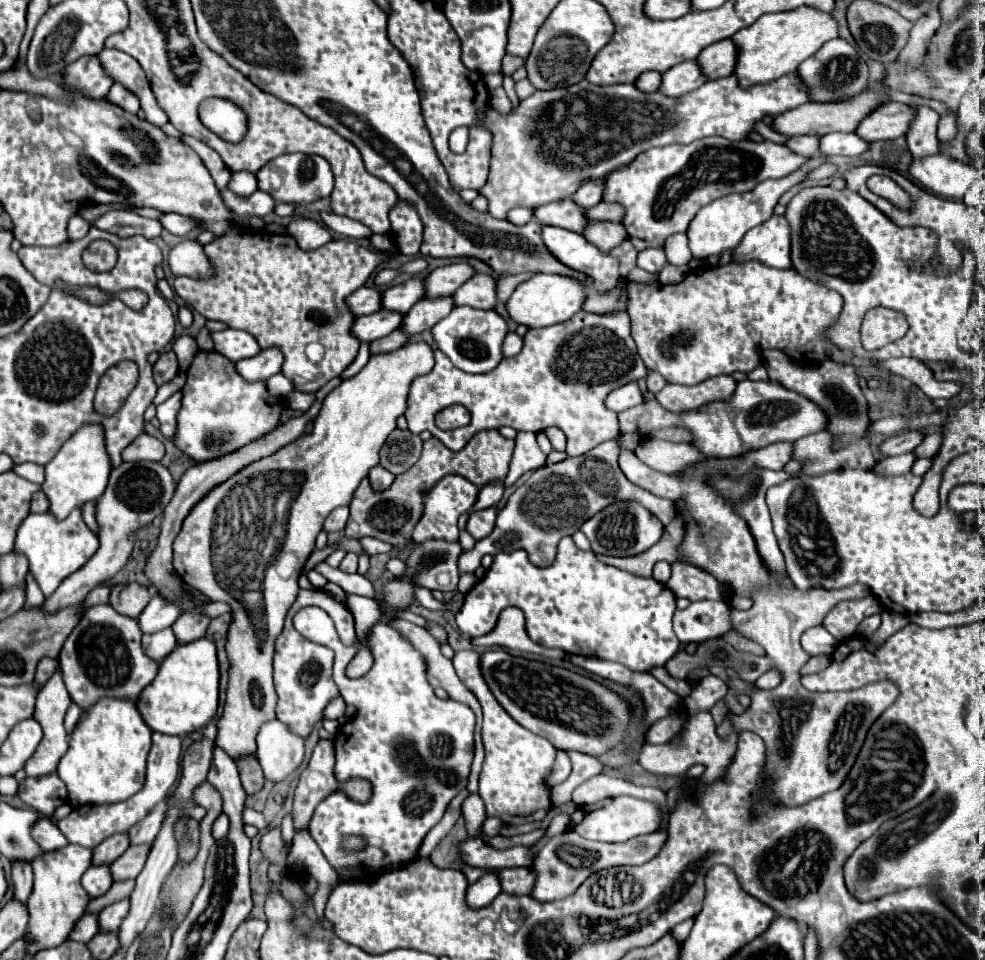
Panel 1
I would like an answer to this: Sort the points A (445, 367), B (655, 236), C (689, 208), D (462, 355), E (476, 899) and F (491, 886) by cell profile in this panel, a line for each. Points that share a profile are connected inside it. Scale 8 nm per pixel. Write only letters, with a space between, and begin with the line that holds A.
A
B C
D
E F

